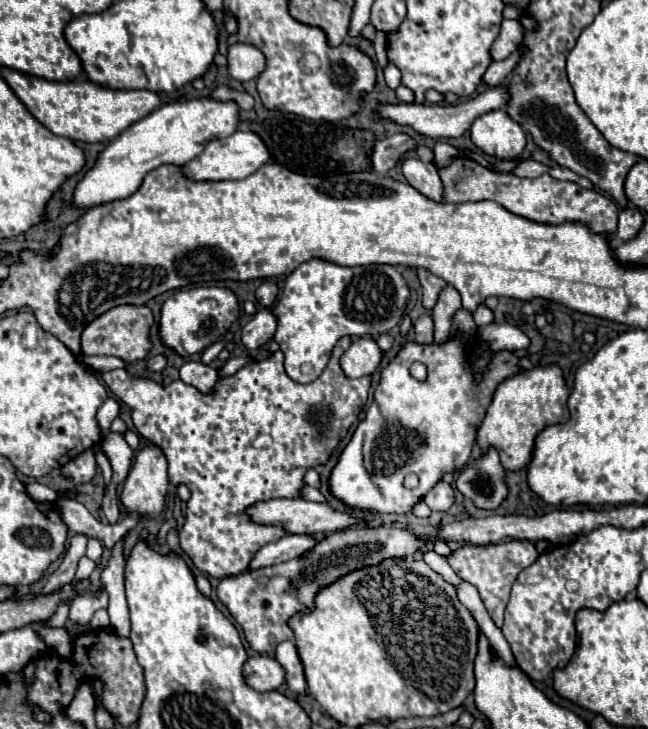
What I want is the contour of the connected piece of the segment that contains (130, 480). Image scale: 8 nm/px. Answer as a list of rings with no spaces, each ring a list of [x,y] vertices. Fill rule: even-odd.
[[[147,444],[135,456],[121,492],[121,502],[129,512],[157,516],[163,510],[167,488],[167,458],[161,448]]]

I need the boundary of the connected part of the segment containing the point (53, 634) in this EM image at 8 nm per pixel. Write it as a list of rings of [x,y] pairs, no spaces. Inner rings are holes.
[[[39,620],[37,624],[31,624],[31,628],[45,640],[47,648],[55,650],[59,656],[69,658],[71,654],[71,636],[65,628],[51,628],[45,624],[45,620]]]

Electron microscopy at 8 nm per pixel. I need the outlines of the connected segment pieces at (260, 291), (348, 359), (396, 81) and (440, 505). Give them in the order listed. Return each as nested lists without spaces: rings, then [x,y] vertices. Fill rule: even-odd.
[[[271,280],[263,282],[263,284],[257,288],[257,292],[255,292],[257,304],[259,304],[261,308],[271,308],[273,302],[275,302],[275,298],[277,298],[277,292],[279,292],[279,288],[277,288],[275,282],[271,282]]]
[[[353,338],[341,356],[341,370],[347,378],[369,376],[381,362],[381,350],[373,338]]]
[[[389,64],[389,66],[385,68],[385,82],[387,82],[387,86],[389,86],[391,90],[395,90],[395,88],[401,84],[401,72],[399,72],[393,64]]]
[[[439,482],[435,488],[431,488],[425,494],[425,502],[435,512],[447,512],[453,506],[453,502],[455,502],[453,488],[449,484],[445,484],[445,482]]]

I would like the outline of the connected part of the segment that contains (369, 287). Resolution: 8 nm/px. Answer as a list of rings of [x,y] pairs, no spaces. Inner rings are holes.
[[[313,258],[295,268],[271,312],[277,316],[275,342],[285,354],[287,374],[301,384],[313,382],[329,362],[335,342],[343,336],[379,336],[401,322],[409,288],[393,266],[347,267]]]

